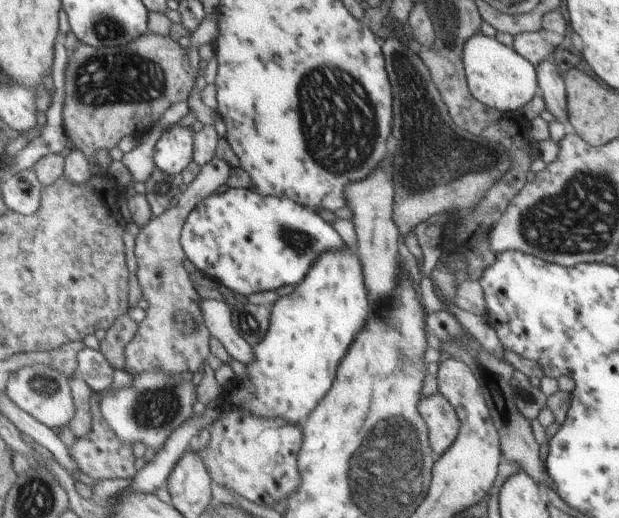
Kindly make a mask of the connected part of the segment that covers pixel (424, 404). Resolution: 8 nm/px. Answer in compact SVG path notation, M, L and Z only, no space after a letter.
M438 391L418 401L417 408L427 424L431 449L441 456L457 439L457 431L461 429L457 412Z

